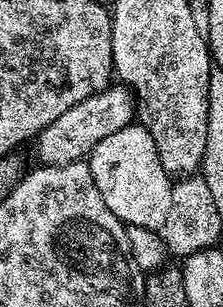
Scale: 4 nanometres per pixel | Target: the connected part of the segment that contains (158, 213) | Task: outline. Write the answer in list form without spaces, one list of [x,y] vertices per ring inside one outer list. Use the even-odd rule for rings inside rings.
[[[131,125],[104,137],[104,141],[100,141],[100,145],[90,151],[88,162],[92,181],[96,181],[96,189],[100,189],[104,205],[116,213],[122,224],[161,232],[164,221],[168,221],[174,183],[164,165],[160,165],[156,141],[152,141],[148,129]]]

